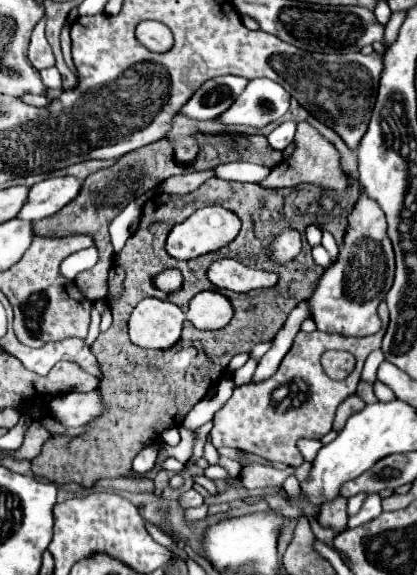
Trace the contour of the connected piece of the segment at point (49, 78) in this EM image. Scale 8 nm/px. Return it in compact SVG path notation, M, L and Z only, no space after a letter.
M47 68L41 70L41 80L47 88L61 88L61 76L57 72L57 68Z

